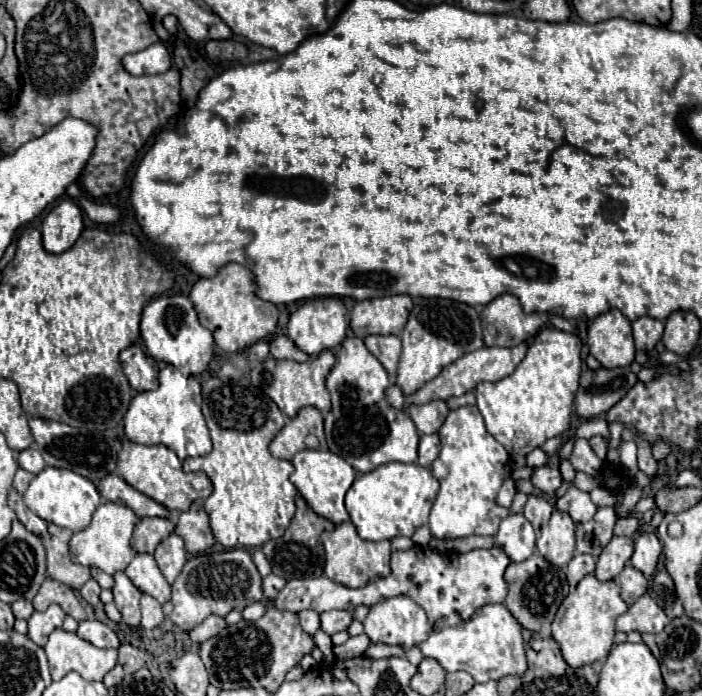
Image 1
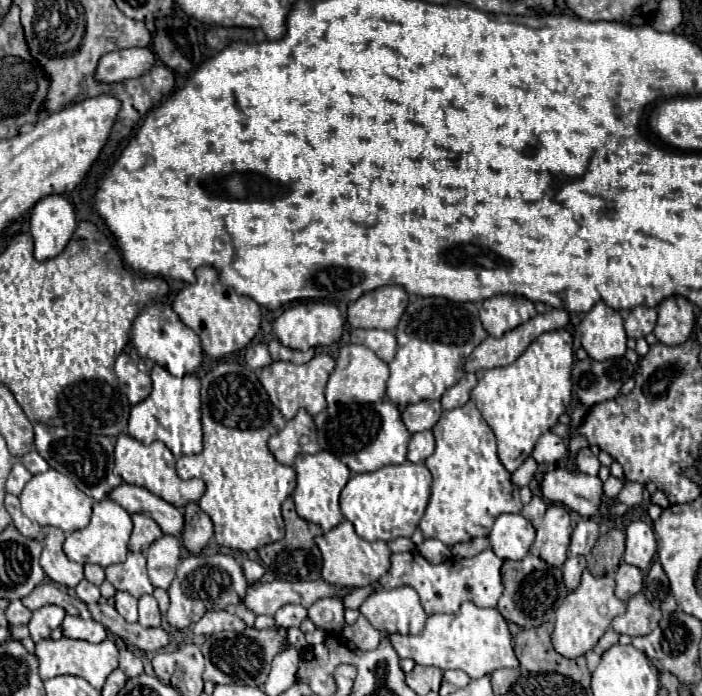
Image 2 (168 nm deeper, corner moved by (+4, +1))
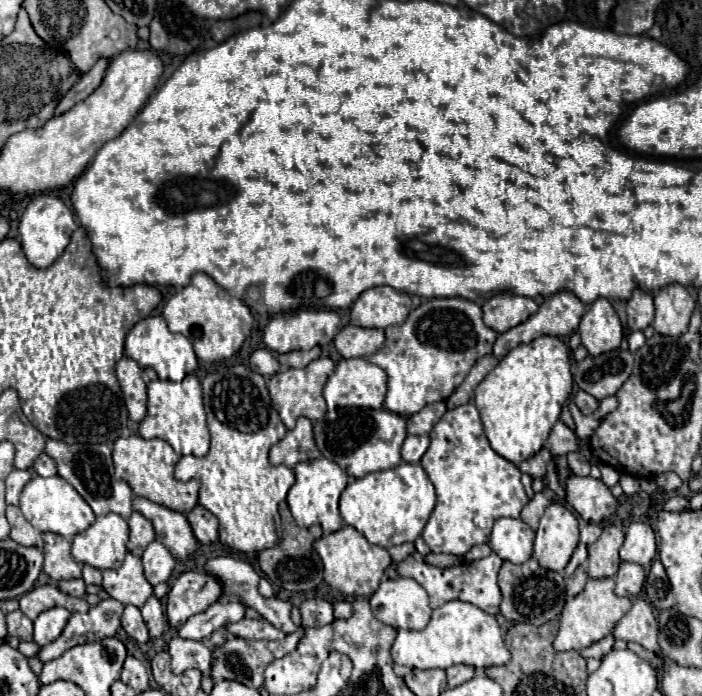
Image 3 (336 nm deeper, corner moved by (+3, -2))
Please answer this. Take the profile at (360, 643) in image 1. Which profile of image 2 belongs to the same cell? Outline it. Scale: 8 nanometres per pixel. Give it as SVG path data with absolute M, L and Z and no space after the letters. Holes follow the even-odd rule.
M465 601L457 613L429 615L421 635L391 635L391 645L399 657L409 657L417 665L461 669L471 679L479 679L501 667L519 667L519 661L513 653L511 633L503 615L497 609L483 609L471 601Z

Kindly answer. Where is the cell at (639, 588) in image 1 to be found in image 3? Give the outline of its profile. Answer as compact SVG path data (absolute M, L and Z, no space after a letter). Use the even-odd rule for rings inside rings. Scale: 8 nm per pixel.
M622 562L618 574L614 576L614 580L616 580L616 594L618 596L636 596L636 594L640 594L644 578L646 578L646 574L644 574L640 564Z

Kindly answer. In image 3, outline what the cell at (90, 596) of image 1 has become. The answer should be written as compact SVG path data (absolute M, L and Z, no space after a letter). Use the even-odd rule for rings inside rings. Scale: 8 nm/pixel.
M68 580L68 582L60 582L60 590L74 596L74 598L84 598L86 596L86 584L84 580Z

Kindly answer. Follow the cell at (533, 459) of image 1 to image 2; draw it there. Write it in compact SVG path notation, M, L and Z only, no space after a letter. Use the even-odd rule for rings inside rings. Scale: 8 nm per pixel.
M547 431L547 433L543 433L543 437L539 437L539 441L537 441L531 457L537 463L557 463L565 455L567 455L567 443L565 443L565 439L561 439L553 431Z

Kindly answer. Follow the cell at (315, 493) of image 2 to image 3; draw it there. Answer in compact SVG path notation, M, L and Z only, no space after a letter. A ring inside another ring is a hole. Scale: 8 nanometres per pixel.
M316 458L310 462L300 462L294 468L296 474L296 482L288 492L288 506L290 512L296 520L296 524L300 524L302 528L310 528L312 524L320 524L324 534L336 532L342 528L342 516L338 512L338 498L342 494L342 490L348 484L348 474L332 460L328 458Z

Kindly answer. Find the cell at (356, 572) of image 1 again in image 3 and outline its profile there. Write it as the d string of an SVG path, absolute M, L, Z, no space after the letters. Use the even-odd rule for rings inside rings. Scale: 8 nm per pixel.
M344 526L332 534L326 534L314 542L314 550L320 554L324 564L324 580L328 586L340 590L342 594L354 596L370 596L384 574L384 570L392 564L392 558L386 548L370 544L356 528Z

